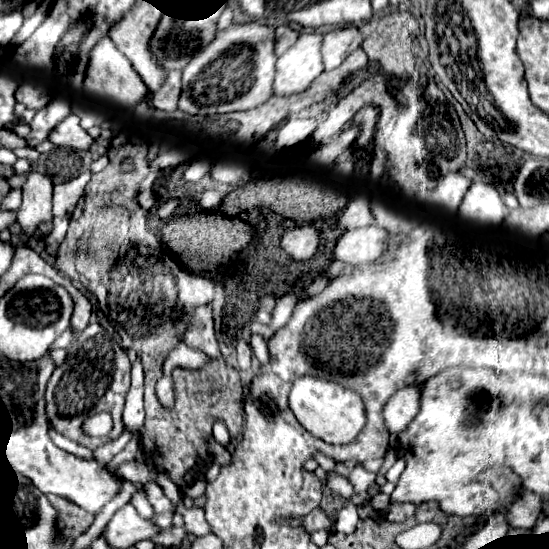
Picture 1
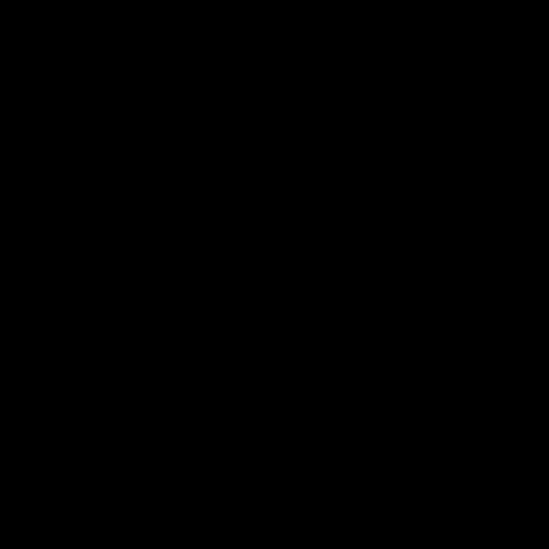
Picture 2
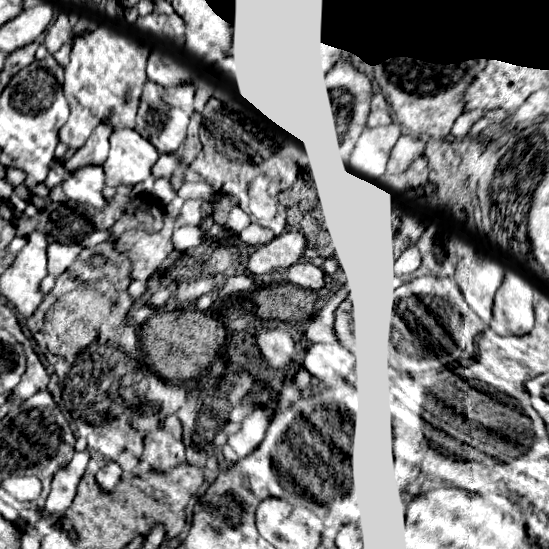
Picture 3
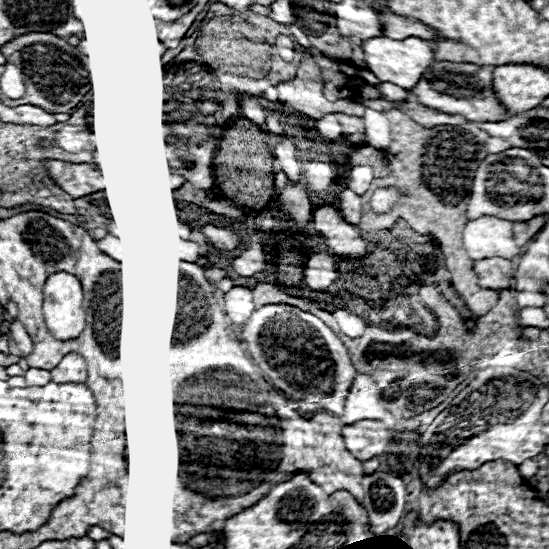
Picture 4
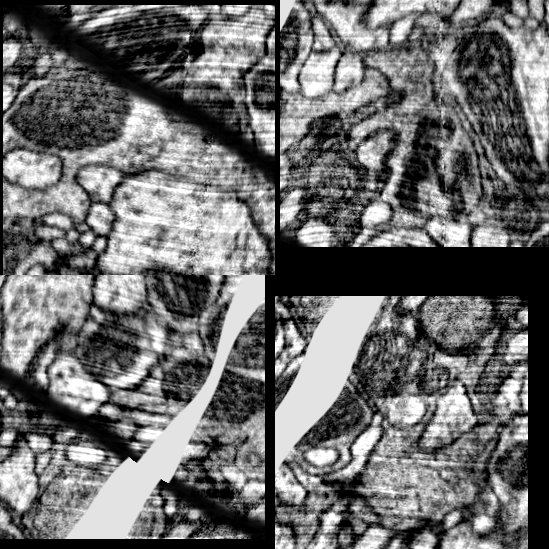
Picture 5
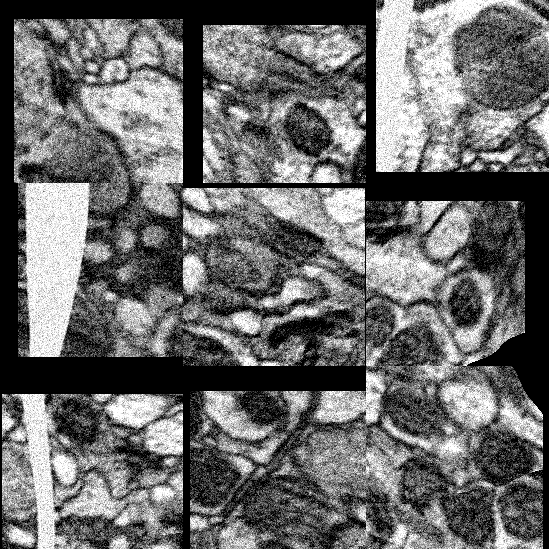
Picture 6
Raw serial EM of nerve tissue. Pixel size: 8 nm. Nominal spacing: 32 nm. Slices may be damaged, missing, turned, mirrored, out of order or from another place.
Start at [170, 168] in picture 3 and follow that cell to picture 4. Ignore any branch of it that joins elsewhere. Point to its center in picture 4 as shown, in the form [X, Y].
[394, 94]

